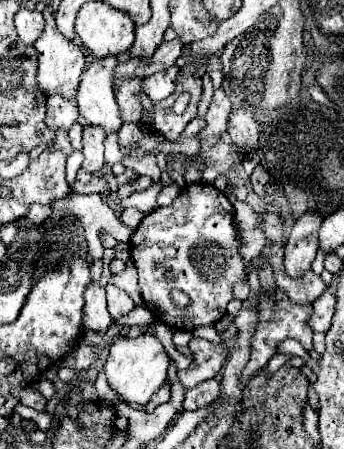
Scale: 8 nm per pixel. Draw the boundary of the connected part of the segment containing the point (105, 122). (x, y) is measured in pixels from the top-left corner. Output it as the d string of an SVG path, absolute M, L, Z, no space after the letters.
M114 56L94 58L94 62L84 70L82 82L80 82L80 88L78 88L78 94L76 94L76 102L78 102L80 114L90 124L96 124L96 126L104 128L106 134L116 132L122 126L120 108L118 108L116 96L114 96L114 70L116 70L116 66L118 66L118 60Z

